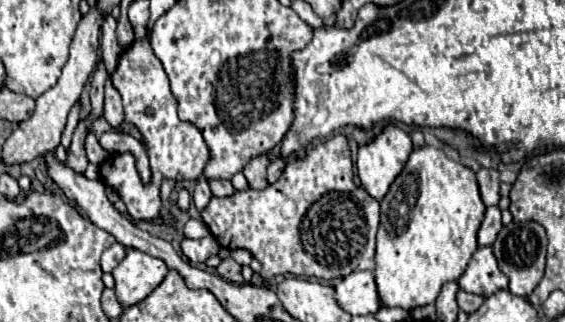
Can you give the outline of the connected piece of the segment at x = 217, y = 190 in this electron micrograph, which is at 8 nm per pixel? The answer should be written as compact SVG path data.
M209 180L209 186L211 186L213 196L219 196L219 198L235 194L235 188L231 186L229 180Z

